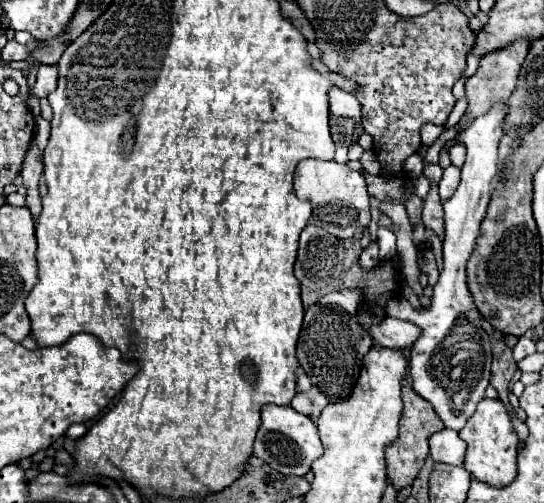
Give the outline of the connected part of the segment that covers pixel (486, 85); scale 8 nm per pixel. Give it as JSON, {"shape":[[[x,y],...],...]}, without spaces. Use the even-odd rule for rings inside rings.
{"shape":[[[520,38],[520,40],[514,40],[512,44],[496,50],[496,52],[488,52],[486,56],[482,56],[480,60],[480,68],[474,76],[468,78],[466,82],[466,96],[470,100],[468,104],[468,110],[466,110],[466,118],[468,118],[468,124],[470,120],[474,120],[476,116],[488,112],[488,108],[492,106],[492,100],[494,98],[500,98],[500,100],[508,100],[508,96],[512,94],[512,90],[516,88],[516,80],[518,80],[518,72],[524,64],[524,58],[528,54],[528,40],[526,38]]]}

